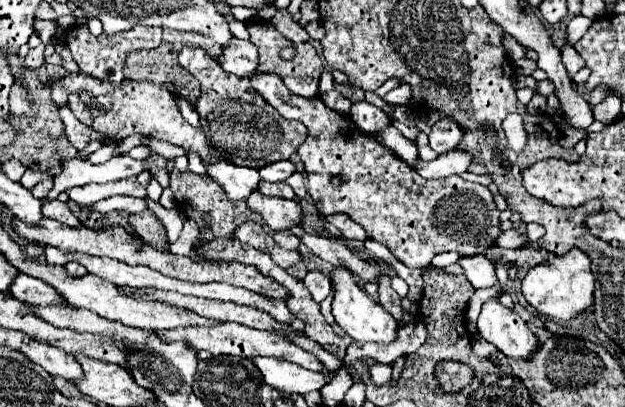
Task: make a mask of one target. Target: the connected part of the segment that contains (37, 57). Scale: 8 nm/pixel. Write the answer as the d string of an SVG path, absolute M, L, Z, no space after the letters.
M39 45L39 47L31 49L31 51L29 51L29 55L25 57L23 65L25 65L29 71L33 71L35 67L41 67L41 65L45 63L45 57L43 57L43 49L45 49L45 45Z

